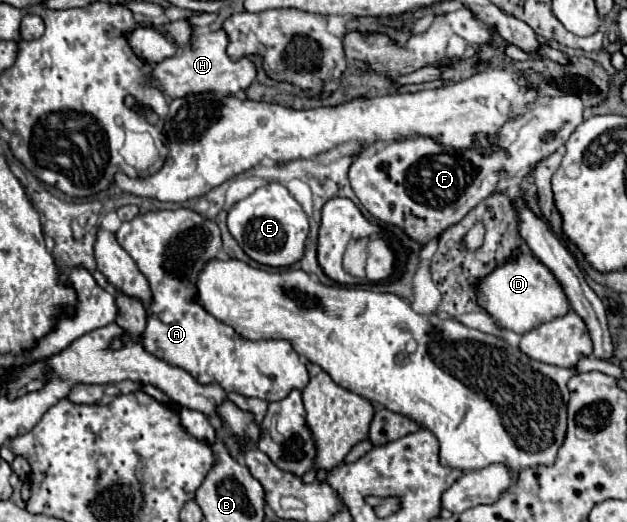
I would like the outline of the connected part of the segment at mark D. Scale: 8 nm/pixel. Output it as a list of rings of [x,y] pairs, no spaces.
[[[519,253],[511,263],[497,267],[479,285],[479,303],[489,311],[497,325],[511,329],[515,333],[527,333],[529,329],[561,317],[569,311],[567,297],[553,277],[553,273],[539,263],[531,253]]]

